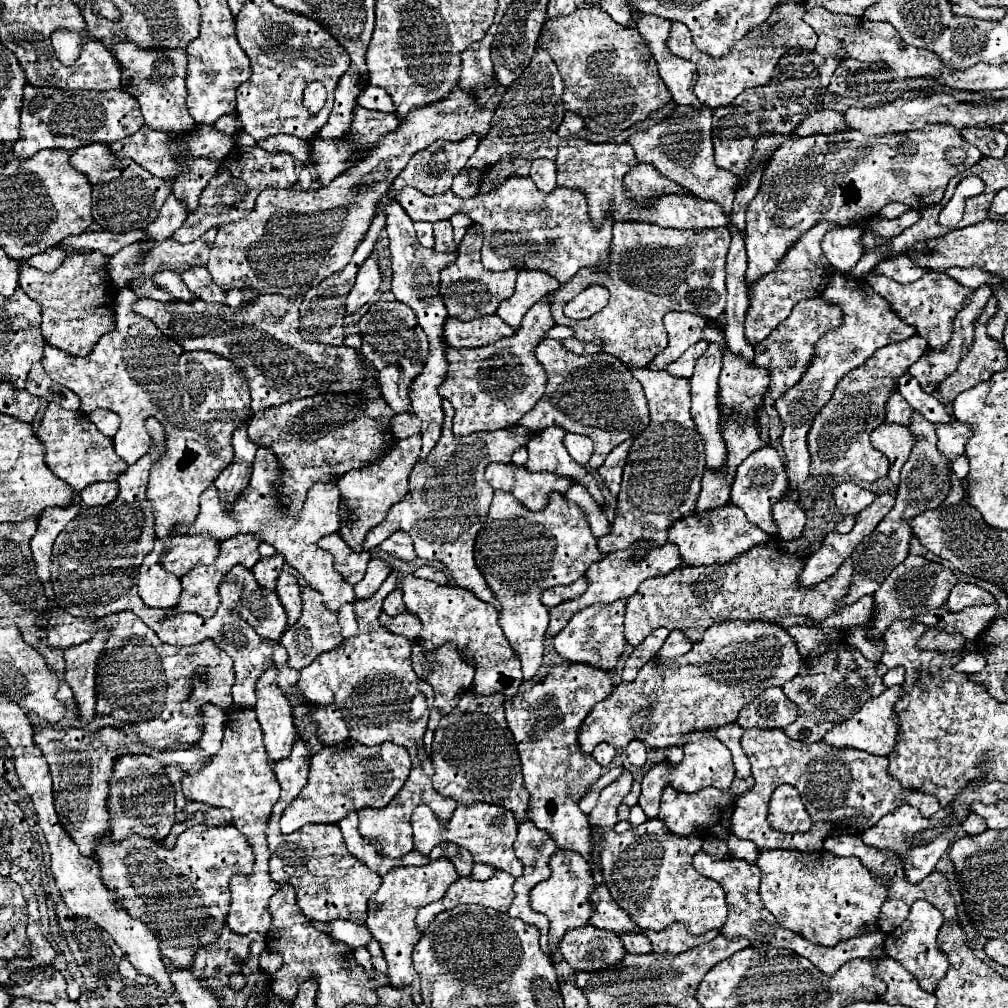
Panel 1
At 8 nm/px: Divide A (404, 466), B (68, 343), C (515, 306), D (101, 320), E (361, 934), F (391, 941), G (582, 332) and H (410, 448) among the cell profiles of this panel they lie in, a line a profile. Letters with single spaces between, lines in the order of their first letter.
A H
B D
C
E
F
G

